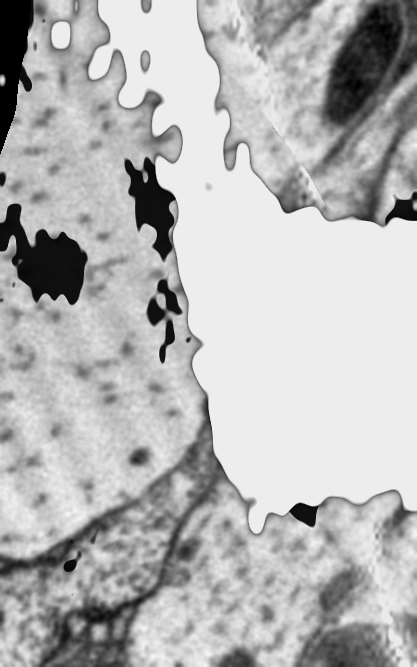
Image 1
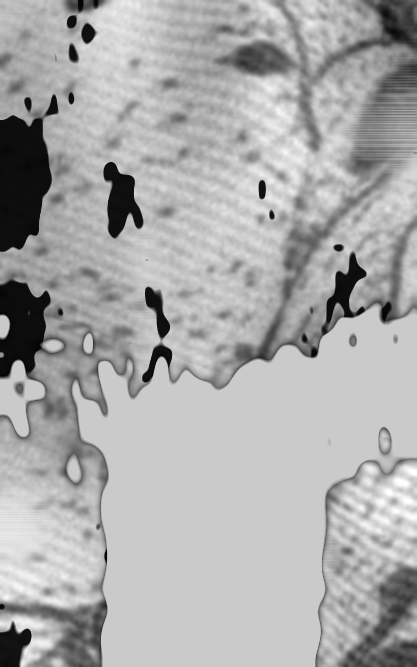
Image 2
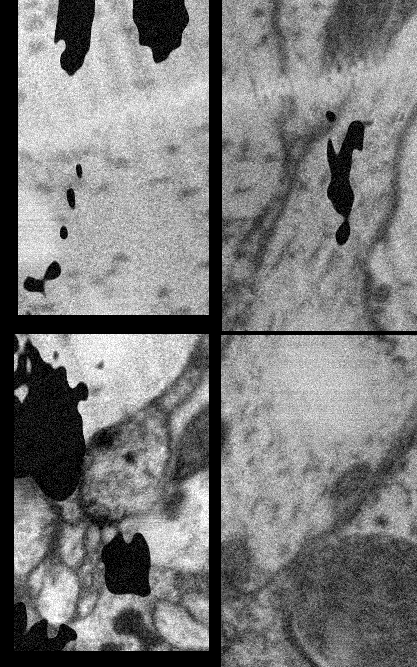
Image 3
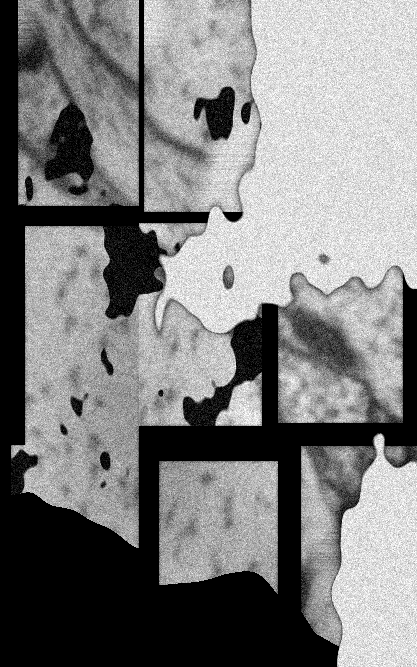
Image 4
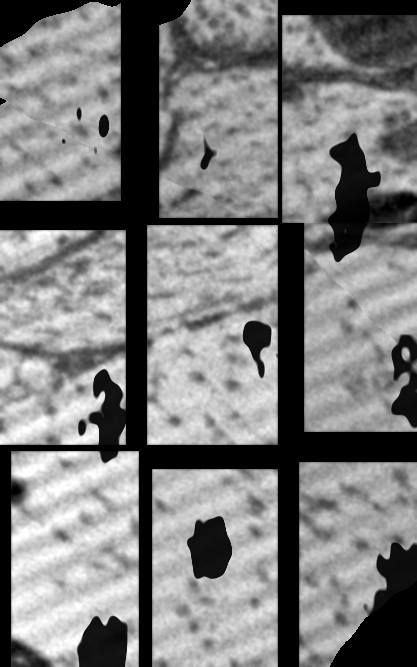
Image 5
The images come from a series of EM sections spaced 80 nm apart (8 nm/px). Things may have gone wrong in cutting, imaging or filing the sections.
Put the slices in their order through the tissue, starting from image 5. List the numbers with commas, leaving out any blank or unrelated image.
5, 2, 3, 4, 1

